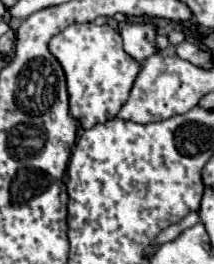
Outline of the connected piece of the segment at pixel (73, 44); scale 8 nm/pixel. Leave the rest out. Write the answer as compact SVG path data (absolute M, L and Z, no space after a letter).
M76 23L52 37L50 53L66 69L66 83L70 87L70 115L82 129L90 129L98 123L106 123L118 115L118 109L126 103L134 77L142 63L130 57L122 47L122 35L110 25L96 27L94 23Z

